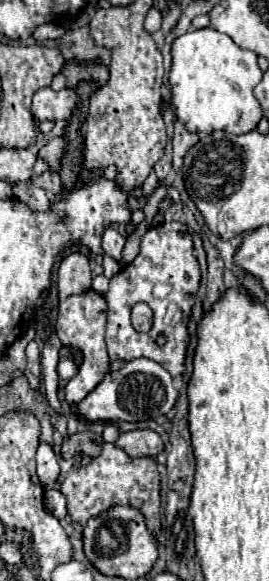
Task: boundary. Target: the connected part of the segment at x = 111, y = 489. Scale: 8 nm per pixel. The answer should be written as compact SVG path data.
M101 444L101 454L87 466L73 468L61 482L61 494L67 498L67 510L73 522L85 526L85 522L111 506L133 506L141 510L147 520L147 528L157 534L161 528L161 498L159 498L159 472L155 458L131 458L115 444Z

